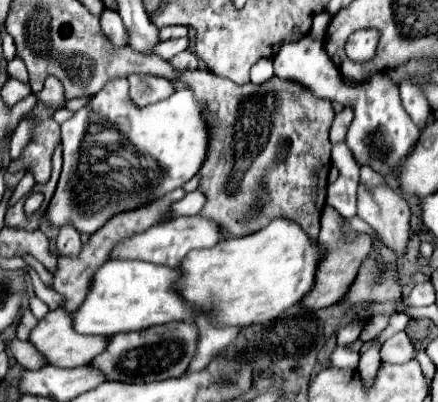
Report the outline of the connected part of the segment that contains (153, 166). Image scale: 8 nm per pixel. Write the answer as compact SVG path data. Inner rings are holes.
M117 80L109 82L99 94L95 94L95 98L85 108L77 110L71 120L61 124L61 142L63 178L59 178L57 190L49 202L45 218L55 228L71 224L75 226L75 230L91 236L107 220L111 220L113 214L151 204L163 198L167 192L181 188L187 180L191 180L199 172L199 166L203 166L209 130L203 120L203 112L189 88L177 90L167 100L161 100L159 108L145 110L133 106L129 98L129 82ZM91 124L109 124L119 134L123 134L141 156L143 176L129 176L127 184L95 182L93 178L89 180L89 164L85 162L85 156L81 156L81 144Z

